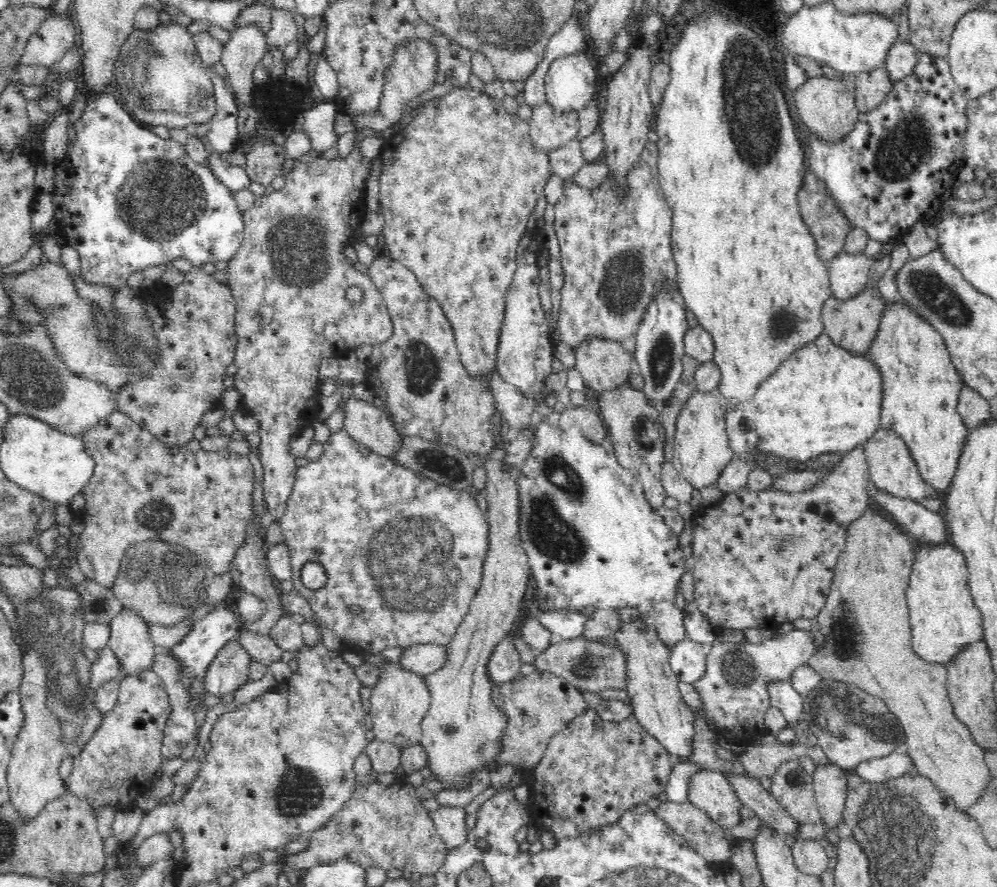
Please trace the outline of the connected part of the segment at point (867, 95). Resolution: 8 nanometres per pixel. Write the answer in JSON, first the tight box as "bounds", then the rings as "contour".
{"bounds":[852,66,895,111],"contour":[[[885,66],[868,72],[854,73],[852,77],[856,84],[855,97],[859,111],[877,107],[895,85],[895,80],[890,77]]]}

